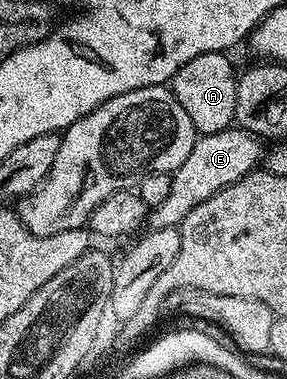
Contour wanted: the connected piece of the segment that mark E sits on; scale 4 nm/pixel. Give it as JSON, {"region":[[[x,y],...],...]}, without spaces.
{"region":[[[231,126],[216,134],[199,135],[192,146],[192,154],[188,154],[188,158],[184,158],[182,165],[171,175],[168,198],[164,198],[164,202],[149,213],[149,227],[178,228],[183,218],[196,210],[200,202],[212,198],[212,194],[224,190],[224,186],[235,184],[249,172],[255,171],[263,160],[263,141],[243,128]]]}

